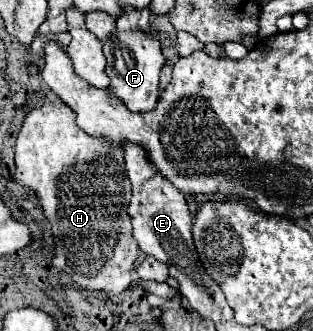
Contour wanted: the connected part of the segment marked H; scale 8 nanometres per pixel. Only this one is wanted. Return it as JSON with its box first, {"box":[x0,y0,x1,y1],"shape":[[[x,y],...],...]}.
{"box":[16,96,138,294],"shape":[[[54,96],[52,100],[42,100],[42,106],[36,106],[32,108],[24,122],[22,122],[22,130],[18,134],[18,140],[16,140],[16,178],[22,186],[30,188],[38,198],[40,198],[40,204],[52,224],[52,234],[54,234],[54,240],[56,240],[56,252],[54,252],[54,258],[52,258],[52,266],[66,272],[78,286],[82,288],[90,288],[90,290],[106,290],[110,294],[120,294],[124,292],[130,282],[132,282],[132,274],[134,274],[134,260],[138,256],[138,246],[136,246],[136,240],[132,236],[132,216],[126,212],[126,206],[128,206],[128,198],[130,198],[130,186],[128,186],[128,178],[126,178],[126,162],[124,162],[124,150],[120,150],[122,146],[106,140],[106,138],[100,138],[100,136],[90,136],[86,134],[78,124],[76,124],[76,114],[74,110],[64,104],[58,96]]]}

